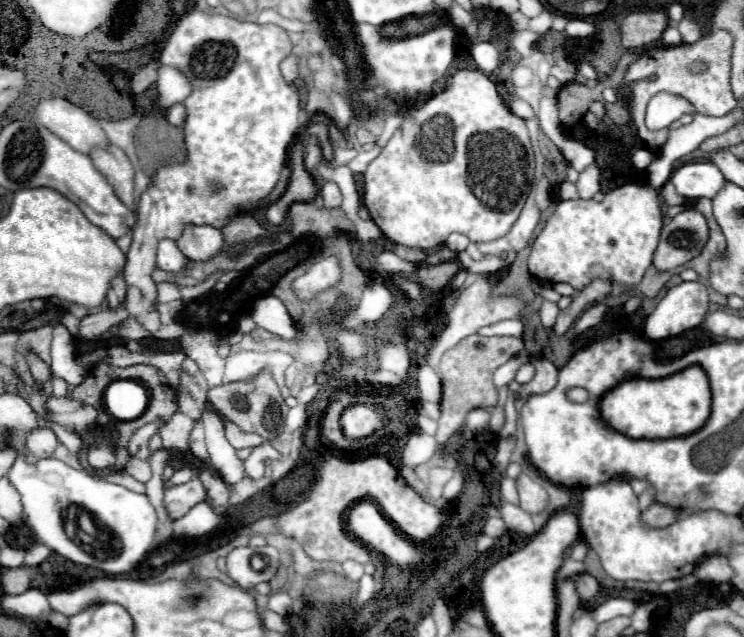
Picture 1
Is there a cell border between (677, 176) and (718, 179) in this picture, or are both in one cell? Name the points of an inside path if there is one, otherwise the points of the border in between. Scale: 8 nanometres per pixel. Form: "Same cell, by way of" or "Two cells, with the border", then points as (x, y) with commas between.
Same cell, by way of (717, 180)

